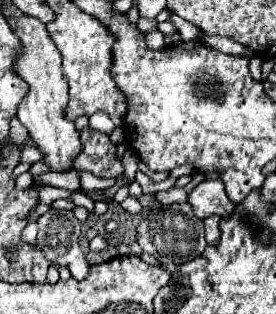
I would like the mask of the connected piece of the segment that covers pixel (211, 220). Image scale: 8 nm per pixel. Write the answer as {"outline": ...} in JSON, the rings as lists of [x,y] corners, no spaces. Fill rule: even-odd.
{"outline":[[[211,215],[207,217],[203,223],[205,223],[205,239],[209,245],[217,245],[219,243],[219,217],[217,215]]]}

